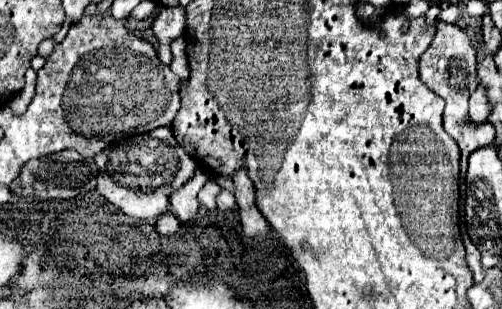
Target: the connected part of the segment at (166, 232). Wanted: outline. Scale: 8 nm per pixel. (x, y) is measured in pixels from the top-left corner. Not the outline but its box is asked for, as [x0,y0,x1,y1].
[156,214,180,236]

